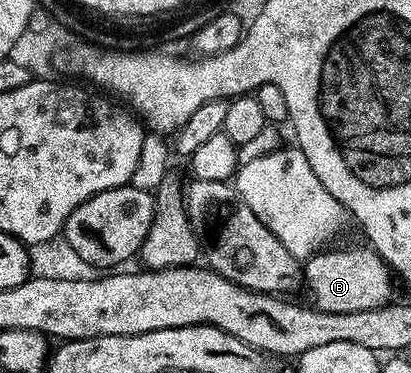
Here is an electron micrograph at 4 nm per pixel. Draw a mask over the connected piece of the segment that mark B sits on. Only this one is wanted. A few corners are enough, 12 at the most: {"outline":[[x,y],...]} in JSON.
{"outline":[[368,246],[304,261],[312,307],[335,314],[390,303],[394,273]]}

